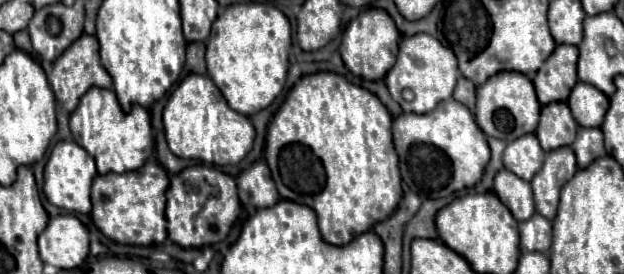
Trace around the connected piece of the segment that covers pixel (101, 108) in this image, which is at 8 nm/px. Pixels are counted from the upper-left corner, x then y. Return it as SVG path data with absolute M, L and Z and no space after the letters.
M91 87L91 91L83 95L79 107L71 113L69 125L73 141L79 143L95 159L99 175L135 171L155 153L149 113L143 107L133 107L131 113L123 113L115 99L115 93L109 89Z

